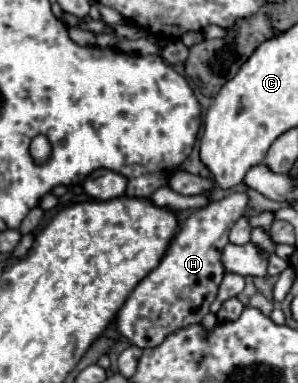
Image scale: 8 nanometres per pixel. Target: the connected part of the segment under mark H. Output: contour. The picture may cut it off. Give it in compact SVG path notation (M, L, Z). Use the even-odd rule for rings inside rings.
M232 192L226 198L194 210L172 238L160 264L134 288L116 322L118 332L138 348L156 348L170 332L186 324L202 322L222 282L224 268L220 262L222 248L228 244L228 232L248 210L248 194Z

